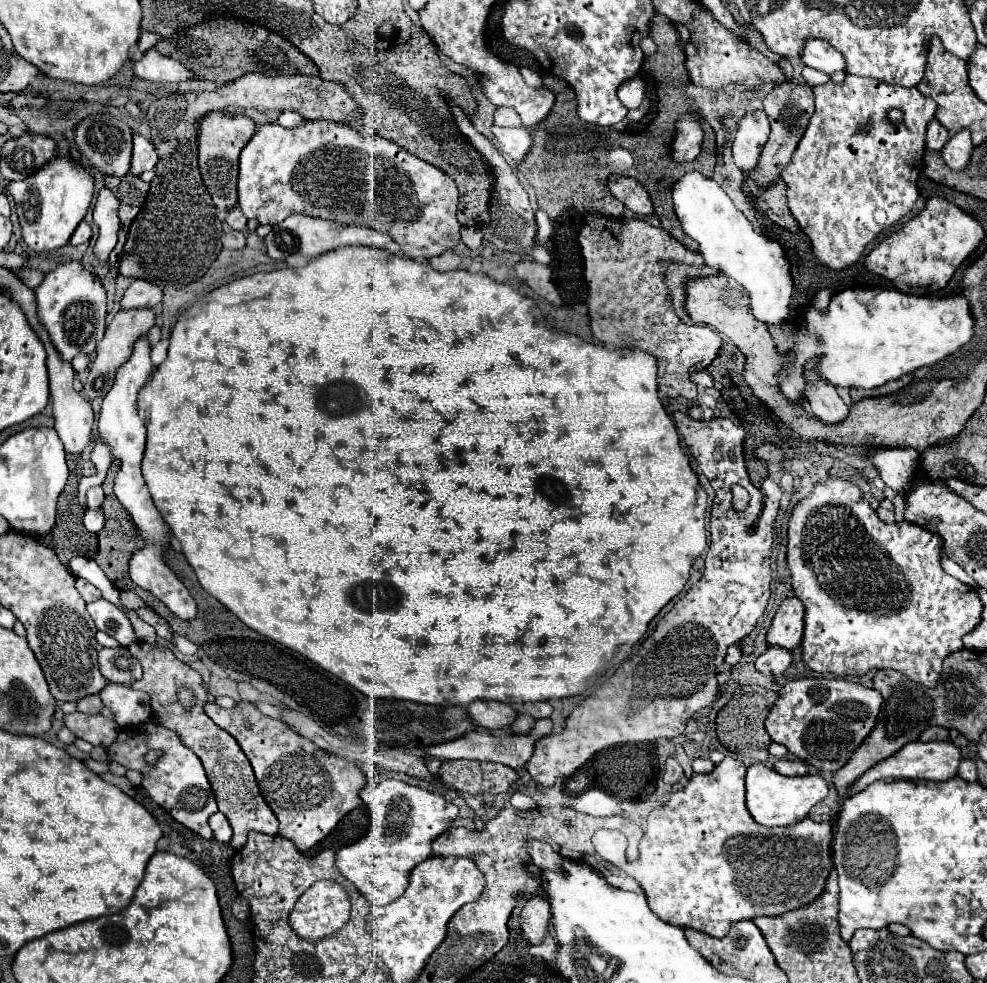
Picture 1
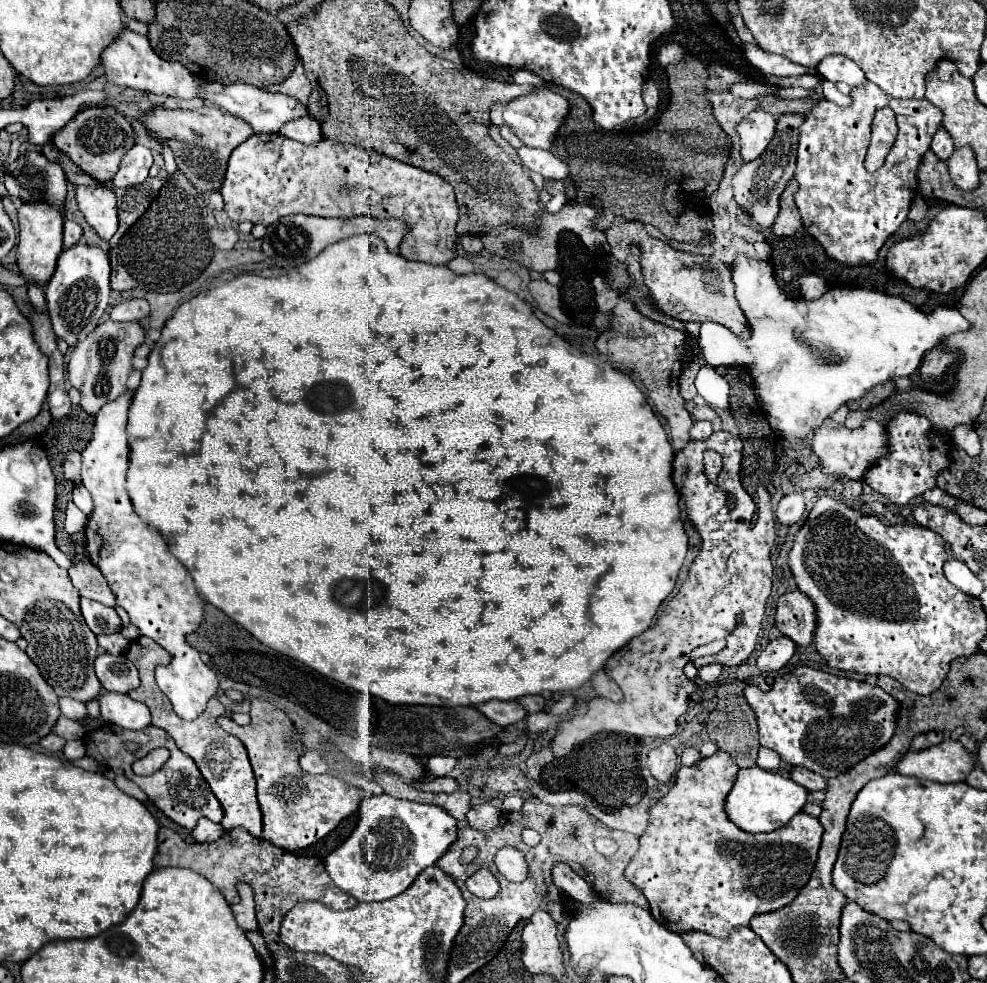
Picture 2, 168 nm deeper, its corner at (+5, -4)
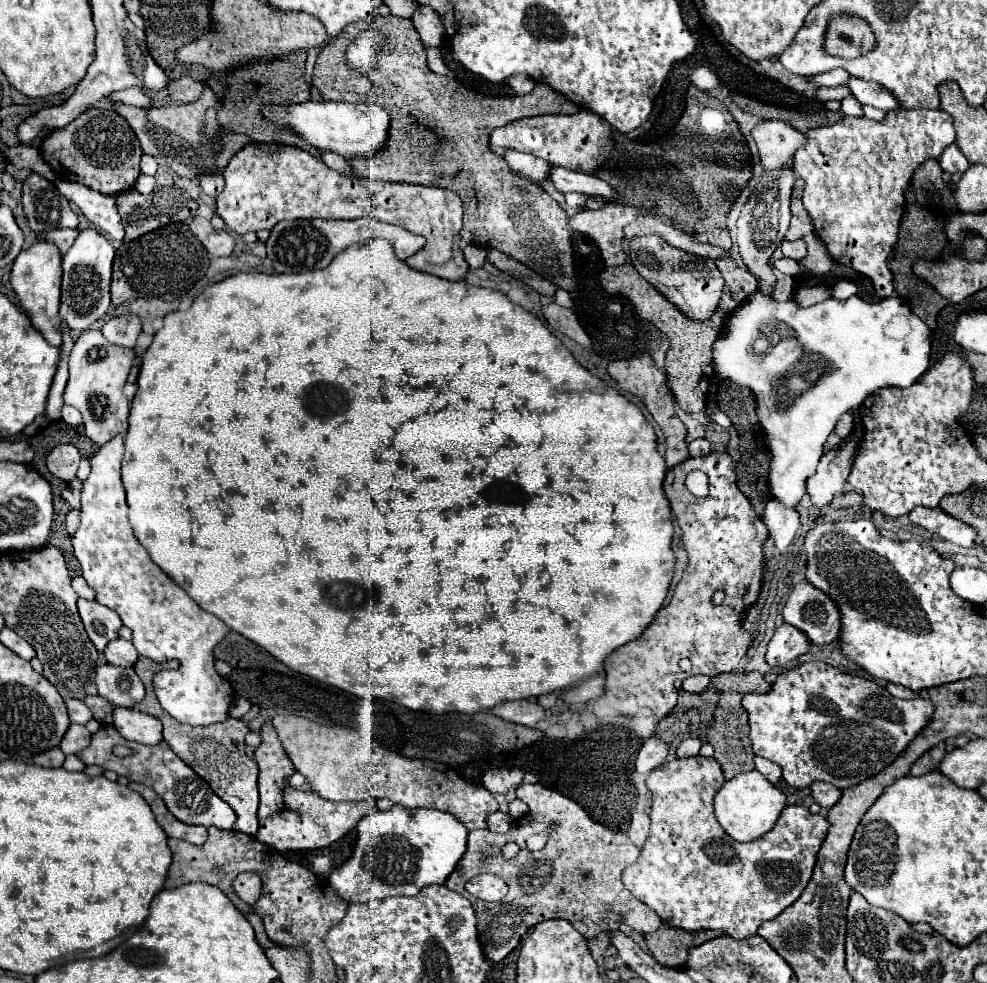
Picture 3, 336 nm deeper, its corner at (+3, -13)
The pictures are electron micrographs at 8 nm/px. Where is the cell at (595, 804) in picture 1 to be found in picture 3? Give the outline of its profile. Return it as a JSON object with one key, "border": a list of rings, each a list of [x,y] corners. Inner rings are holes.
{"border":[[[635,811],[631,817],[631,827],[629,827],[629,839],[637,847],[643,847],[649,831],[649,815],[645,811]]]}

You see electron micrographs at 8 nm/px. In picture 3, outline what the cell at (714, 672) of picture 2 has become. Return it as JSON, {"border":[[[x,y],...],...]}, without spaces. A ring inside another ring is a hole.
{"border":[[[699,675],[699,677],[687,677],[685,681],[683,681],[683,691],[687,691],[687,693],[703,693],[705,689],[707,689],[707,685],[711,683],[711,679],[709,677],[703,677],[703,675]]]}

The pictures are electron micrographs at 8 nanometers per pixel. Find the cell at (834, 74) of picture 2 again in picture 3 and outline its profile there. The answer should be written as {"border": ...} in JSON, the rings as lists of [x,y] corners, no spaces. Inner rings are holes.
{"border":[[[857,77],[849,79],[849,89],[851,93],[857,97],[857,101],[861,101],[863,105],[873,105],[879,109],[903,109],[903,105],[881,85],[871,83],[871,81],[863,81]]]}

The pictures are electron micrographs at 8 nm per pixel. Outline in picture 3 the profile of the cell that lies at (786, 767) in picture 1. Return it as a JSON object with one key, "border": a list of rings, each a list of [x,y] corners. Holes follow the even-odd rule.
{"border":[[[815,781],[811,785],[811,795],[821,807],[827,807],[827,809],[831,809],[841,799],[841,791],[837,787],[829,783],[821,783],[821,781]]]}

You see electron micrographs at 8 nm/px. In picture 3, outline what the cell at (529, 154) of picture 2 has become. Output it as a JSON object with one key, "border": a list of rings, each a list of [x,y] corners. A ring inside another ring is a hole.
{"border":[[[557,167],[551,173],[551,183],[561,191],[561,193],[583,193],[583,195],[599,195],[605,201],[615,201],[619,195],[617,191],[601,181],[599,177],[591,177],[573,169],[565,169],[565,167]]]}

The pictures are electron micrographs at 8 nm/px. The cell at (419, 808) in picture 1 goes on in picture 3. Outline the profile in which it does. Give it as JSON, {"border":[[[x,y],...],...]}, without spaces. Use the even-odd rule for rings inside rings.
{"border":[[[393,805],[389,811],[367,815],[359,823],[359,843],[353,857],[327,879],[347,903],[417,895],[427,885],[443,885],[467,849],[467,829],[451,813],[437,809],[407,809]]]}

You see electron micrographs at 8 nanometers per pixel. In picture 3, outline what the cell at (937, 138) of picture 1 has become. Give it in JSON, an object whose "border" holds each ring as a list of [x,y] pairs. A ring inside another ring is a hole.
{"border":[[[949,145],[945,151],[943,151],[943,155],[939,157],[939,163],[941,163],[941,167],[943,167],[943,171],[947,171],[947,173],[951,173],[951,175],[955,175],[955,173],[965,173],[967,169],[969,169],[969,161],[963,157],[963,153],[961,153],[961,149],[957,147],[957,145]]]}

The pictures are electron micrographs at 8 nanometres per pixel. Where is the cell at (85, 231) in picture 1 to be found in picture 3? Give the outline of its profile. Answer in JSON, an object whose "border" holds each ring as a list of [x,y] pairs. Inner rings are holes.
{"border":[[[57,229],[57,231],[47,231],[41,233],[41,237],[49,243],[53,243],[61,255],[67,253],[67,249],[73,245],[75,237],[77,237],[77,229]]]}

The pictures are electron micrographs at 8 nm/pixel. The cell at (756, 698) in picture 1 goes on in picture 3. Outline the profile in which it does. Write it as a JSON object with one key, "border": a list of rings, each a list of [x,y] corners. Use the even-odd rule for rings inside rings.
{"border":[[[749,671],[749,673],[721,673],[711,677],[711,683],[717,691],[717,707],[715,707],[715,723],[707,729],[707,741],[714,747],[713,757],[721,765],[725,779],[731,779],[739,773],[753,771],[753,749],[749,741],[749,723],[747,723],[747,713],[741,705],[743,695],[747,693],[767,693],[771,685],[765,681],[763,673],[759,671]]]}

